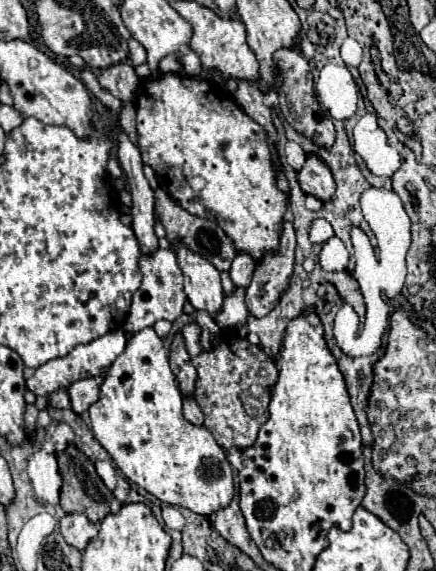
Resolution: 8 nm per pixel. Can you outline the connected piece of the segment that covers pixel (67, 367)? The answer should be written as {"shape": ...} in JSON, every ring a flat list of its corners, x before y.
{"shape":[[114,330,110,334,104,334,102,338,96,338,94,342,88,342,88,344,80,344,76,346,68,356,64,358,54,358,50,362,46,362,44,366,36,368,34,376,30,376,26,380,26,388,30,392,34,392,36,396,48,396,52,394,54,390,58,388,64,388,68,384,72,384,74,380,80,380,84,376,94,376,94,374,100,374,104,368,108,368,122,352,124,352,124,346,126,346,126,338,124,338,124,332,122,330]]}

